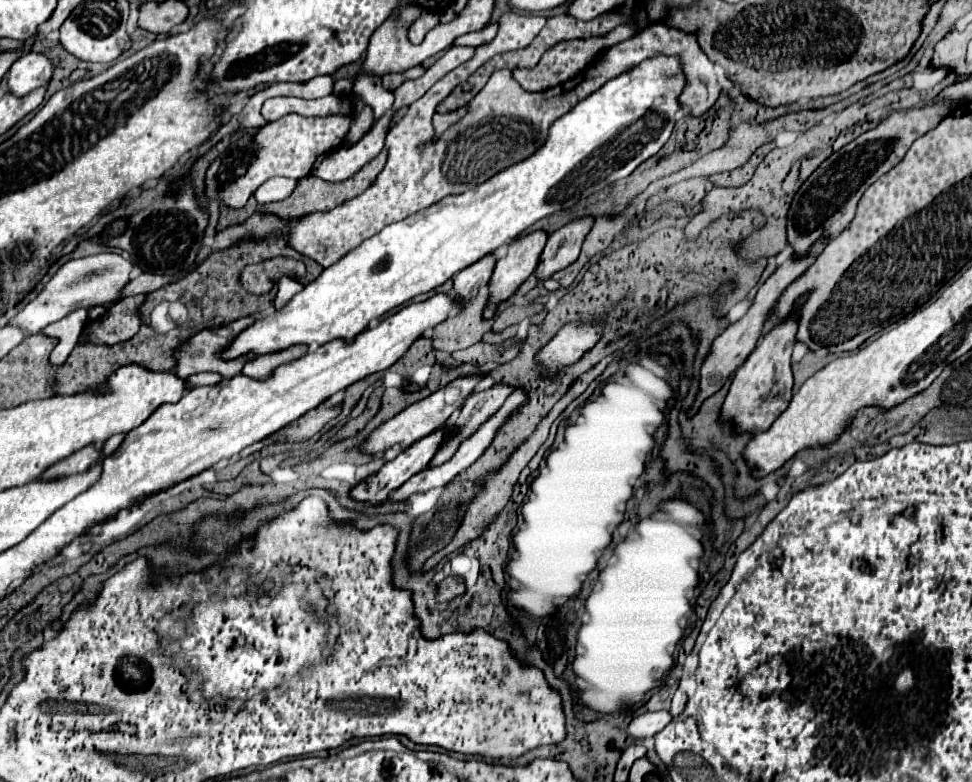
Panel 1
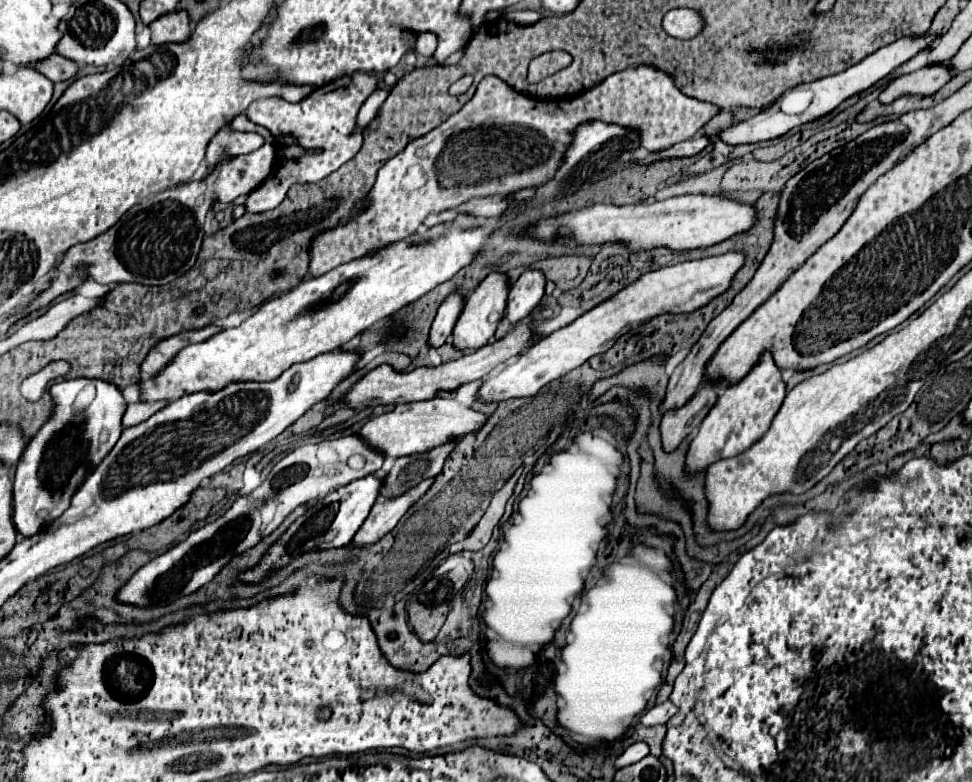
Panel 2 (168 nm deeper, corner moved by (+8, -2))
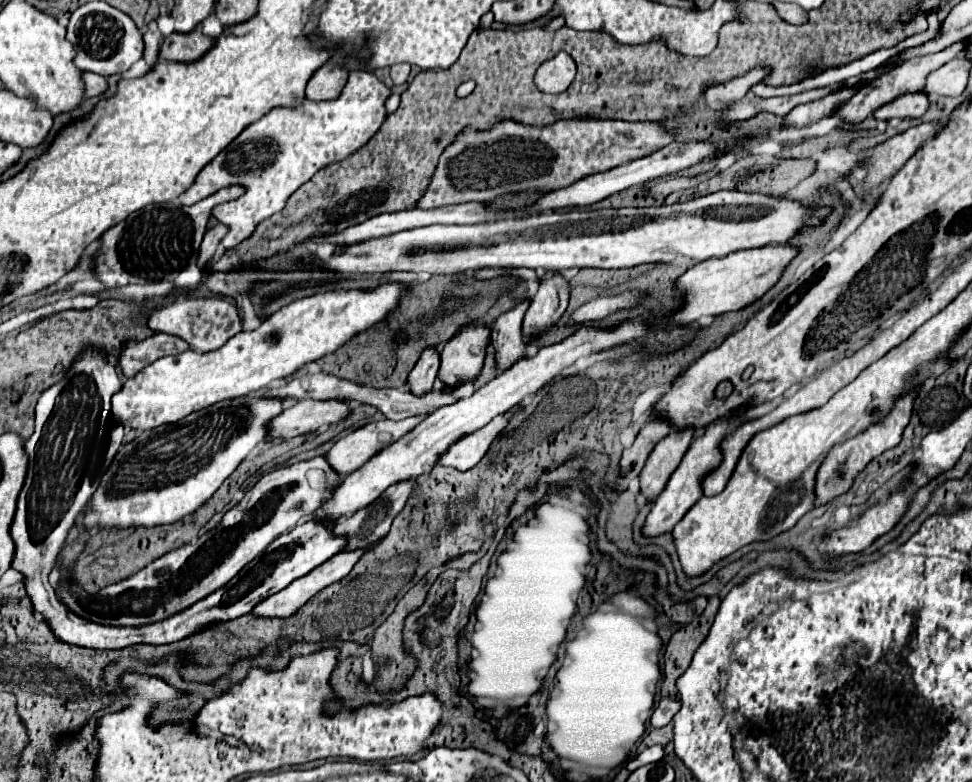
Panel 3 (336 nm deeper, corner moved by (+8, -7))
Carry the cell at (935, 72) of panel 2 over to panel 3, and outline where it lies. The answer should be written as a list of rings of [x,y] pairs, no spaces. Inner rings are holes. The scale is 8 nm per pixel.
[[[916,92],[916,94],[906,94],[906,96],[900,96],[896,98],[894,102],[882,106],[882,110],[876,110],[874,112],[874,118],[876,120],[892,120],[892,118],[920,118],[926,108],[930,106],[928,102],[928,96],[922,94],[922,92]]]

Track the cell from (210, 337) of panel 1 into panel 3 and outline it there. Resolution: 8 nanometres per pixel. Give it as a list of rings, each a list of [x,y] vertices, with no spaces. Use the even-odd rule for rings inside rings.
[[[152,334],[150,338],[144,338],[140,342],[136,340],[126,342],[124,350],[120,350],[118,354],[118,366],[126,378],[132,378],[134,374],[138,374],[144,366],[152,364],[154,360],[184,352],[186,348],[188,344],[178,336]]]

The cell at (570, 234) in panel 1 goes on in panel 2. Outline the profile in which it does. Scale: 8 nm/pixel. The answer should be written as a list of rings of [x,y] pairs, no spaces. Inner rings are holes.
[[[526,269],[510,289],[506,317],[512,323],[528,317],[540,303],[546,287],[546,277],[540,269]]]

